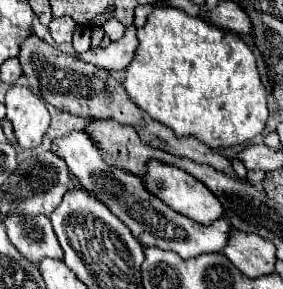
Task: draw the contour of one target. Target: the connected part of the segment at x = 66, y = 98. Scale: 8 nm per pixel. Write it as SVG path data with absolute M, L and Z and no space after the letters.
M35 34L29 36L27 42L23 42L21 52L19 52L17 58L21 62L21 70L23 70L23 76L29 82L31 92L35 92L47 104L53 104L55 108L65 110L65 112L69 112L73 116L89 116L89 118L99 118L99 120L101 118L117 120L117 122L121 122L125 126L135 128L139 132L141 140L151 144L151 146L155 146L155 148L167 150L167 152L183 156L183 158L191 158L193 162L199 162L199 164L215 166L215 170L219 170L223 174L231 174L231 178L239 178L235 174L233 166L231 166L231 160L227 160L223 154L219 154L213 148L205 146L203 142L195 140L195 136L177 138L171 128L155 122L147 112L139 110L127 98L125 88L109 72L97 70L93 64L87 64L87 62L83 62L79 58L73 58L73 56L61 52L55 46L49 46L45 40L37 38Z

